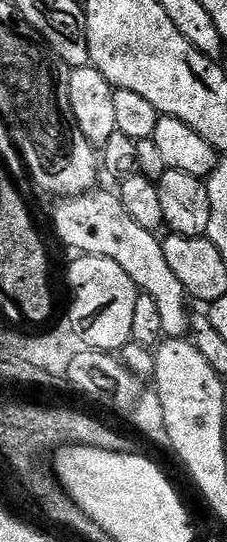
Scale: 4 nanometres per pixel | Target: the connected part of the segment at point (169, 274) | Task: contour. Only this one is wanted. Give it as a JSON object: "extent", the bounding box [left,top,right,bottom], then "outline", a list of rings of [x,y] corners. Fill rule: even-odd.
{"extent":[52,189,190,339],"outline":[[[93,189],[87,195],[68,197],[63,201],[57,202],[60,204],[57,205],[56,212],[52,215],[52,223],[56,226],[57,237],[70,250],[76,251],[72,253],[106,257],[110,261],[122,265],[126,269],[128,276],[136,283],[137,288],[156,302],[158,317],[161,318],[163,334],[169,339],[185,338],[190,331],[189,300],[186,298],[184,286],[178,281],[178,277],[174,277],[174,269],[170,269],[170,261],[166,261],[163,242],[159,238],[156,240],[157,236],[153,232],[142,229],[142,225],[138,225],[138,221],[134,221],[134,217],[130,217],[130,213],[126,213],[119,194],[112,192],[111,195],[108,191],[100,190]]]}

